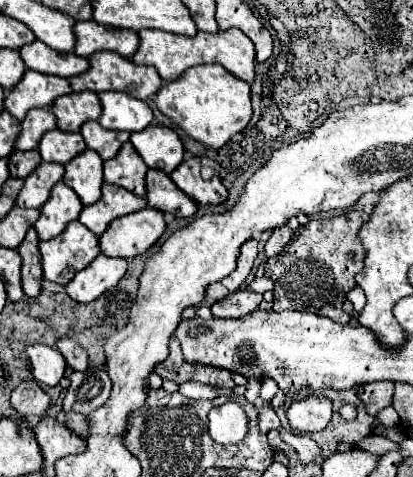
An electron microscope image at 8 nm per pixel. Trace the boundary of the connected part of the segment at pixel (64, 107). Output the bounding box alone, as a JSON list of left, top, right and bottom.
[52,91,102,131]

